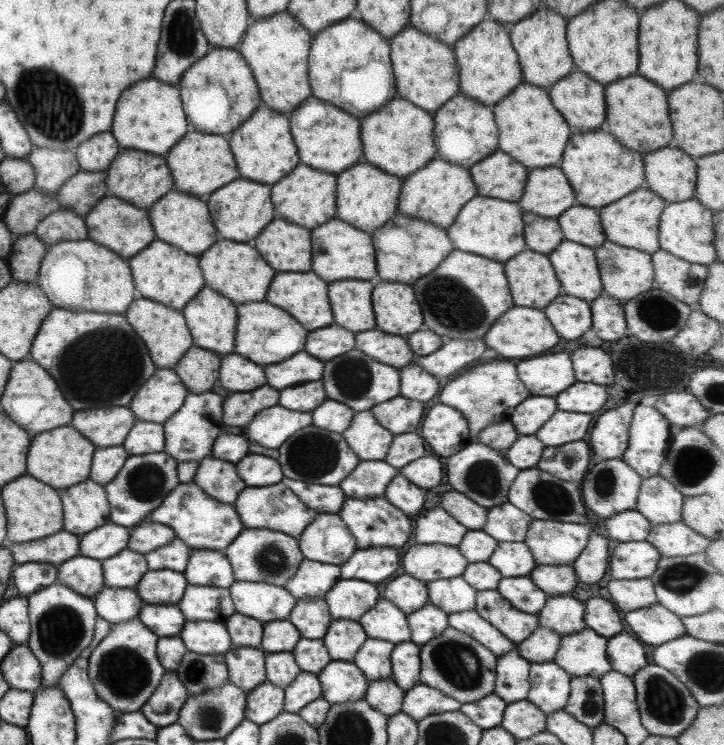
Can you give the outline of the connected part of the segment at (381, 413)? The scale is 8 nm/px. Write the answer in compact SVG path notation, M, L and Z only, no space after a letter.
M397 395L392 400L374 405L369 412L385 430L393 435L414 433L421 422L425 404Z

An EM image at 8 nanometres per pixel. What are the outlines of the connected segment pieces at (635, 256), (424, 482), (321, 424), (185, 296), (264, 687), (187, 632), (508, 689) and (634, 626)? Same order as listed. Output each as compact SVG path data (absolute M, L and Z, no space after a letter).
M607 240L593 248L593 250L595 250L602 291L606 296L621 302L623 300L629 301L641 295L641 292L654 287L651 255L639 252L634 248L622 247Z
M428 455L405 464L404 467L398 469L398 472L410 483L426 491L439 484L441 474L443 474L443 466L441 466L438 456Z
M327 399L309 414L313 426L342 434L349 427L355 412L344 404Z
M157 238L127 261L137 295L177 312L181 312L204 286L197 260Z
M265 681L246 693L245 719L253 724L265 724L273 720L283 708L283 689Z
M185 621L178 637L187 651L200 655L223 655L232 646L223 622Z
M515 648L496 657L496 679L492 693L505 704L525 699L529 690L529 661L519 656Z
M657 603L626 612L624 618L637 640L645 644L659 646L685 635L685 628L679 617Z

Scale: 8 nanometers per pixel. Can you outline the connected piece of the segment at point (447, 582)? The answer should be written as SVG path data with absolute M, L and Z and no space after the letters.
M462 576L437 579L426 583L429 604L446 615L474 610L476 590Z

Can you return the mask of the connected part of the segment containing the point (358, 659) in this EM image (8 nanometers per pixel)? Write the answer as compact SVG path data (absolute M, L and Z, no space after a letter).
M367 637L352 663L369 682L391 678L390 654L393 647L393 643Z

